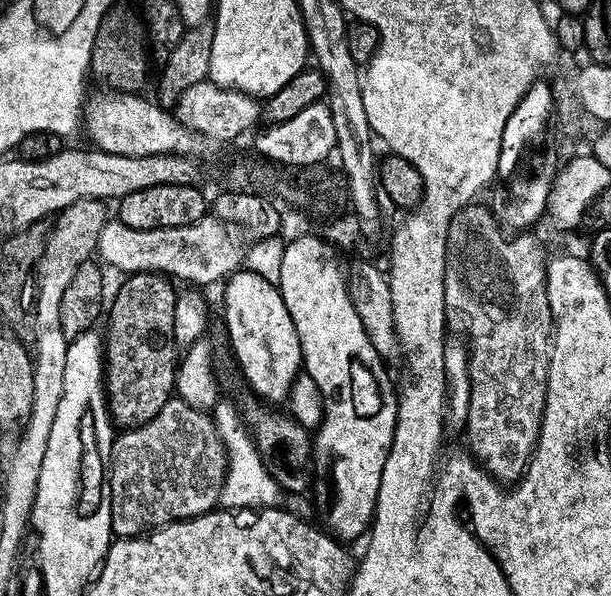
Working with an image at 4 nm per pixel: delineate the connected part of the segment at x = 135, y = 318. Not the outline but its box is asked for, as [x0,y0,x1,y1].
[103,271,179,429]

